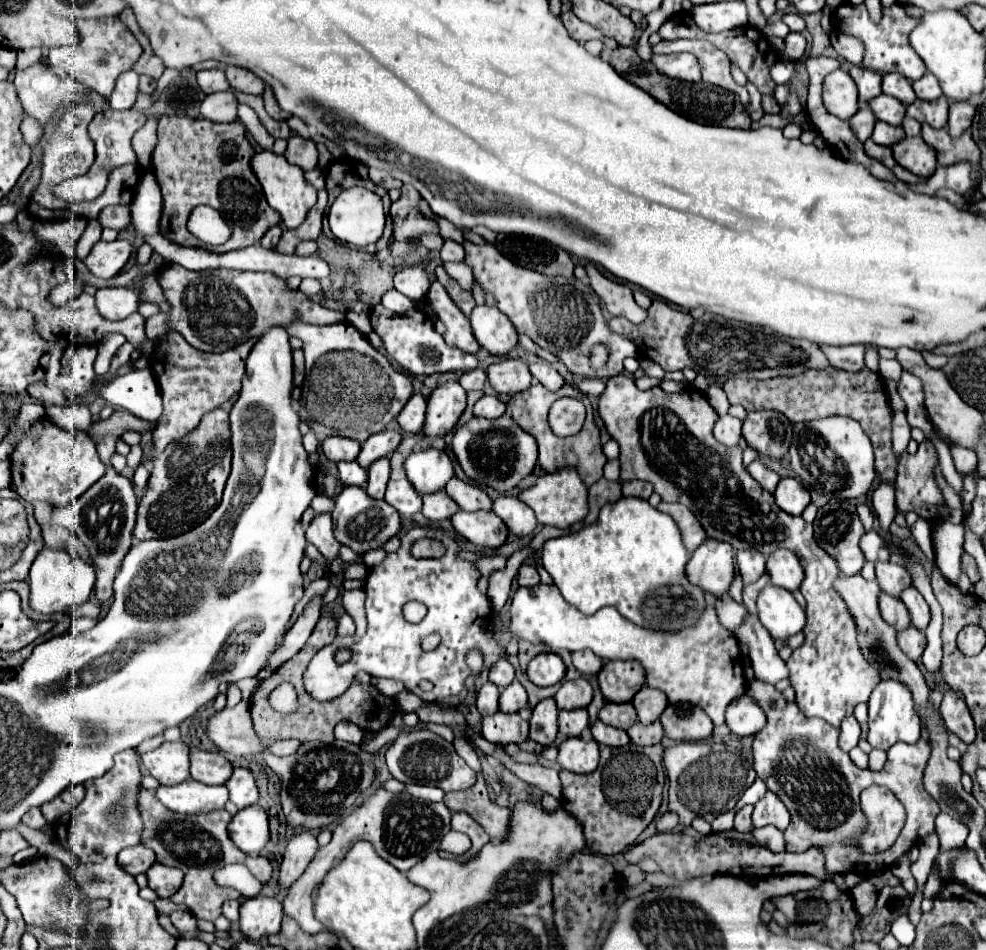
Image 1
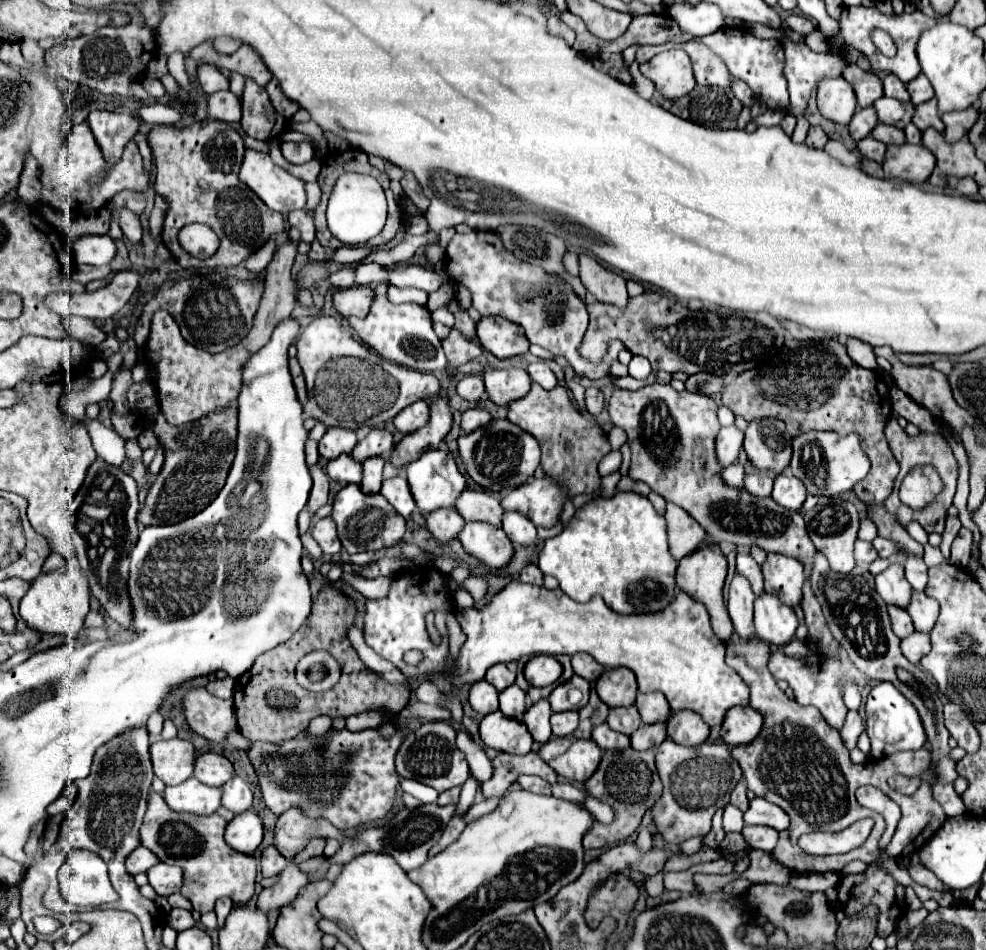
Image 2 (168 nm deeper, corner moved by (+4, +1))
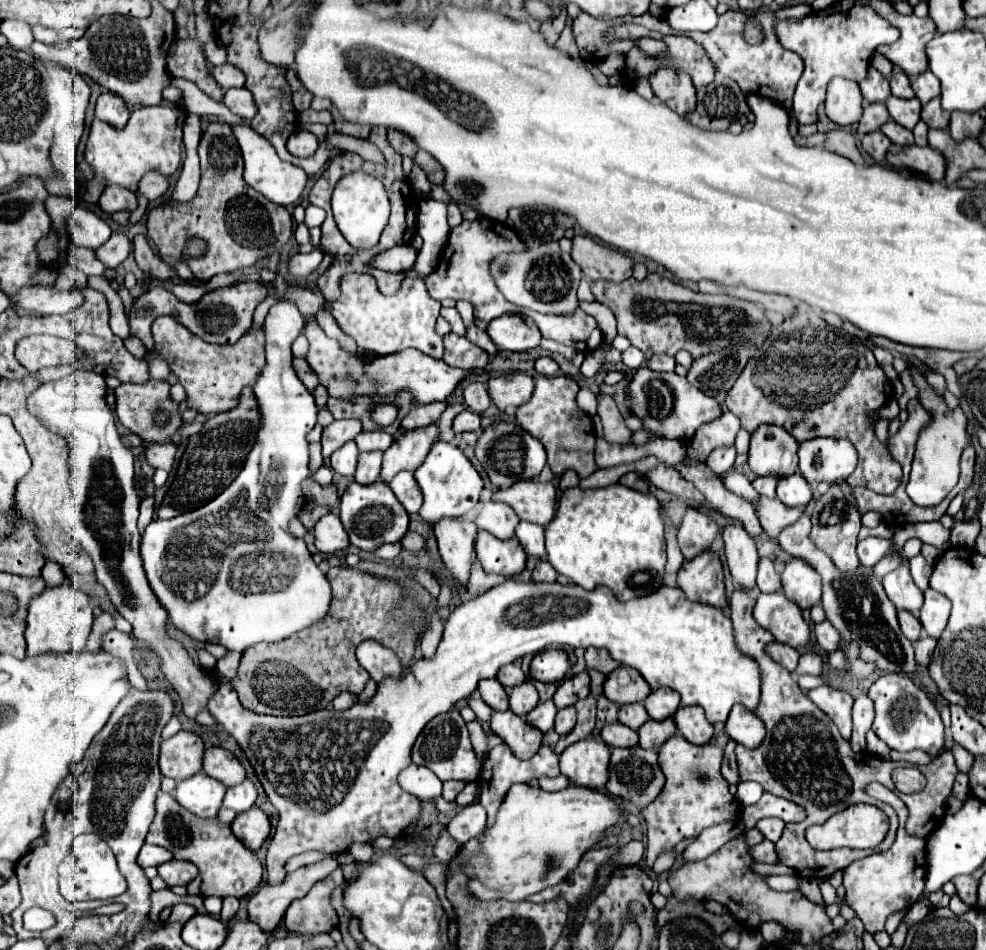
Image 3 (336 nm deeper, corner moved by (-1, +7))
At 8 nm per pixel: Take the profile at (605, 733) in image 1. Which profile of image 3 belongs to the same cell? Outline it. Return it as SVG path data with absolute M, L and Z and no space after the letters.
M611 723L601 729L601 737L609 747L635 747L637 733L621 723Z

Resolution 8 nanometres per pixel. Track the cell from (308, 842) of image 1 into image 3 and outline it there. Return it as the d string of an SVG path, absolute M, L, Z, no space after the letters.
M323 859L315 865L307 865L307 867L301 867L293 873L289 873L277 885L263 885L249 899L249 905L247 905L249 919L253 919L267 933L273 931L279 925L281 917L285 915L289 903L305 897L309 893L309 889L313 887L313 883L321 881L337 867L339 867L339 863L335 859Z

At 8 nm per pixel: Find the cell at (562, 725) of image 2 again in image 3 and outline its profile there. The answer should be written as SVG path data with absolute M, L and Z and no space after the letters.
M565 707L565 709L559 709L557 713L557 719L555 719L555 731L559 735L567 735L577 723L577 711L575 707Z

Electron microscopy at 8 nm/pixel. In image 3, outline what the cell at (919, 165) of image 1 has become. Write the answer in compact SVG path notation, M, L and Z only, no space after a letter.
M891 145L887 153L887 163L893 167L907 167L923 173L931 181L941 181L945 175L945 157L941 157L941 153L931 147Z

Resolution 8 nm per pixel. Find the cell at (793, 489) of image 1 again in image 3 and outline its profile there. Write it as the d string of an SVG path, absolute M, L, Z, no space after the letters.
M797 471L789 477L779 479L777 497L789 507L805 507L813 495L811 495L811 487L805 481L805 477L801 477L801 473Z

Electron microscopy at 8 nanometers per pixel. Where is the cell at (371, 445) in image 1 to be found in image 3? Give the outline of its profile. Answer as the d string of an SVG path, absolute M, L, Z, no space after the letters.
M363 431L359 433L359 437L355 437L355 443L359 447L359 451L385 451L391 447L393 437L385 431Z

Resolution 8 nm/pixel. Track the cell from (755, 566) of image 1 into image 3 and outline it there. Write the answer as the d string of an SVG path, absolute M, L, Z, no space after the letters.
M761 557L759 559L759 573L757 573L757 587L761 593L775 593L781 591L779 573L775 571L775 565L771 559Z

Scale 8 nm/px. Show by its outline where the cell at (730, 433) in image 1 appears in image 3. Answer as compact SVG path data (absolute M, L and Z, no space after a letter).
M729 445L729 447L717 447L709 453L707 457L707 467L715 473L715 475L725 475L733 463L735 463L735 455L737 455L737 449L735 445Z

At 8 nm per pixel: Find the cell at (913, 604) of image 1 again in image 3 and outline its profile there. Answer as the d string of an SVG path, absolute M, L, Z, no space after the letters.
M933 589L925 591L925 603L921 607L919 621L921 621L923 629L927 631L927 635L931 635L935 639L941 637L941 633L947 625L947 619L949 619L949 611L951 611L951 605L943 593L937 593Z

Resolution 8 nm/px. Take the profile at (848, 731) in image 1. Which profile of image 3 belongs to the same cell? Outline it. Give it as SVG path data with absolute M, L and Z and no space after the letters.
M861 695L855 699L853 705L853 735L851 735L851 745L857 751L865 749L865 733L873 725L873 701L869 701L867 695Z

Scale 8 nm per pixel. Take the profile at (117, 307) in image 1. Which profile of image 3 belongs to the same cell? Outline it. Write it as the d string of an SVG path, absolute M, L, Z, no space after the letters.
M39 285L21 289L15 297L11 297L11 305L19 305L39 315L65 315L83 305L83 301L85 297L79 289L59 291L55 287L39 287Z

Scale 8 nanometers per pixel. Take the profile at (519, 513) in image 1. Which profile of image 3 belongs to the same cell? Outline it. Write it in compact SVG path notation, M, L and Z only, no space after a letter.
M519 521L515 535L529 555L537 555L541 559L545 557L545 527L529 521Z

